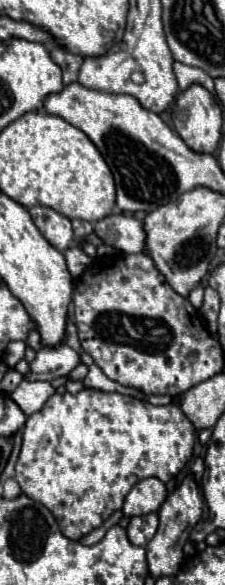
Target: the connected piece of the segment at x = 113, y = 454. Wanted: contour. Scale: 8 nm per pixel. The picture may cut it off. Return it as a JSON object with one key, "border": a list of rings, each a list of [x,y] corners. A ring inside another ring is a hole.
{"border":[[[84,389],[80,391],[78,395],[70,395],[70,393],[54,393],[46,405],[30,415],[26,419],[26,425],[24,425],[24,433],[22,433],[22,449],[20,449],[20,455],[18,455],[18,461],[16,461],[16,481],[20,483],[22,491],[30,497],[30,499],[36,499],[40,501],[44,507],[48,507],[52,511],[52,515],[62,521],[64,525],[64,535],[68,539],[74,539],[78,541],[80,537],[88,535],[92,529],[100,527],[114,511],[118,511],[124,503],[124,497],[128,495],[128,491],[140,481],[140,479],[148,479],[148,477],[156,477],[160,481],[170,481],[174,475],[178,475],[178,471],[188,463],[190,455],[192,455],[192,449],[194,449],[194,443],[196,443],[196,429],[194,425],[190,423],[190,419],[182,413],[180,407],[176,405],[152,405],[148,401],[140,401],[140,399],[134,399],[134,397],[128,397],[128,395],[120,395],[120,393],[104,393],[104,391],[96,391],[96,389]]]}

